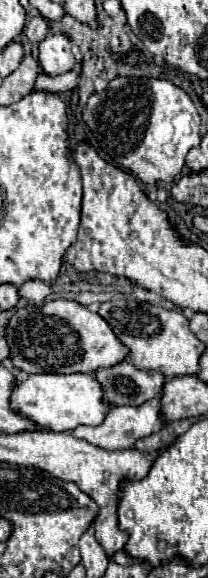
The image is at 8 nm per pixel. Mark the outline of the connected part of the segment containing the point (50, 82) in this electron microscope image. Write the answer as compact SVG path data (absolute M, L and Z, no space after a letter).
M77 58L77 64L71 72L59 74L59 76L47 76L47 74L39 74L37 82L35 82L35 90L43 90L43 92L75 92L75 88L79 86L81 80L81 68L83 68L83 58Z

